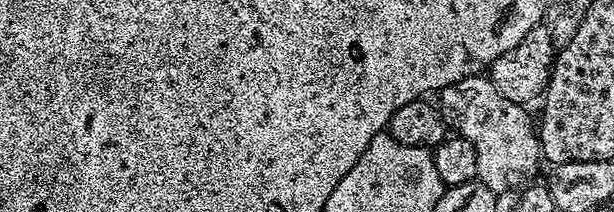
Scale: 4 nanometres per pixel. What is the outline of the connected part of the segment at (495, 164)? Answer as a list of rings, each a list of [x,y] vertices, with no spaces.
[[[475,76],[460,80],[454,86],[445,86],[440,91],[442,98],[441,105],[454,110],[458,117],[457,133],[463,138],[467,138],[476,148],[476,168],[478,169],[477,181],[483,182],[487,188],[499,196],[513,184],[514,178],[522,178],[525,174],[530,174],[540,163],[540,143],[538,141],[538,131],[535,123],[530,123],[530,118],[526,115],[527,107],[518,105],[502,96],[490,82],[489,77]]]

